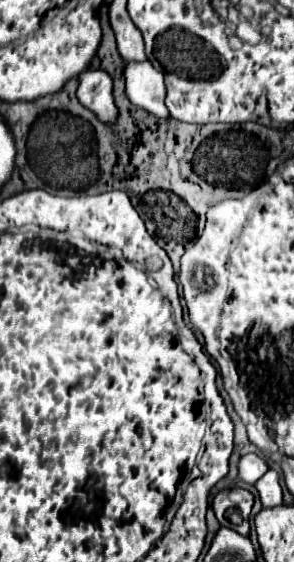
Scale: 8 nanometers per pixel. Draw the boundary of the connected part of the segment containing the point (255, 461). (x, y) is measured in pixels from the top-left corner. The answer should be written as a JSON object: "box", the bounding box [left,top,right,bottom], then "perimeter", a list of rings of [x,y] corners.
{"box":[239,454,269,484],"perimeter":[[[247,454],[239,460],[239,478],[247,484],[255,484],[259,478],[263,478],[265,470],[269,470],[267,462],[257,454]]]}

